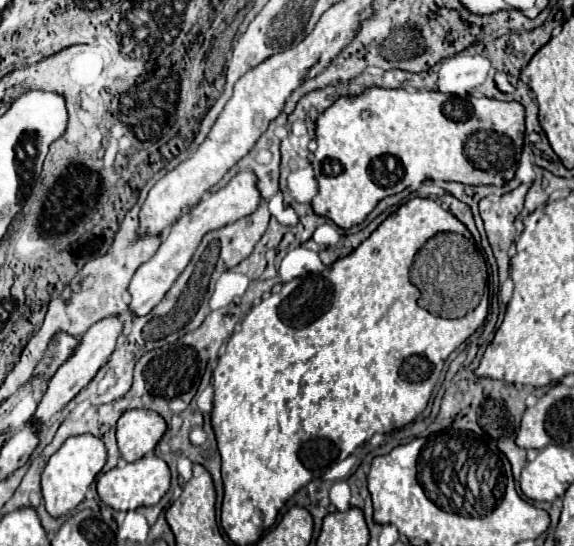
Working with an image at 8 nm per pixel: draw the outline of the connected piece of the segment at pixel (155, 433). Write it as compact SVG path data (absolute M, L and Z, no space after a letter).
M126 410L118 420L118 448L126 462L140 460L154 450L166 432L166 420L154 410Z

